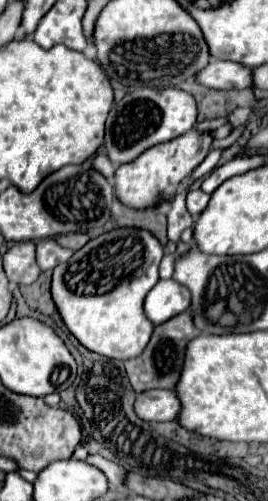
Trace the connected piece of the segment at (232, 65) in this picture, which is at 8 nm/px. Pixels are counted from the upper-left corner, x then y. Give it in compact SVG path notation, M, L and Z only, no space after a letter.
M210 60L208 66L204 66L196 74L196 82L206 88L216 88L216 90L250 88L252 86L252 70L238 62Z

